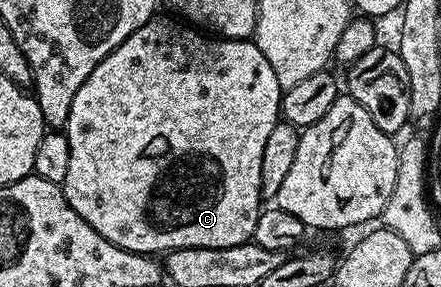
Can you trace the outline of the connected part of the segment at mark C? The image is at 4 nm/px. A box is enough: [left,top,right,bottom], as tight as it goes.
[61,18,284,256]

